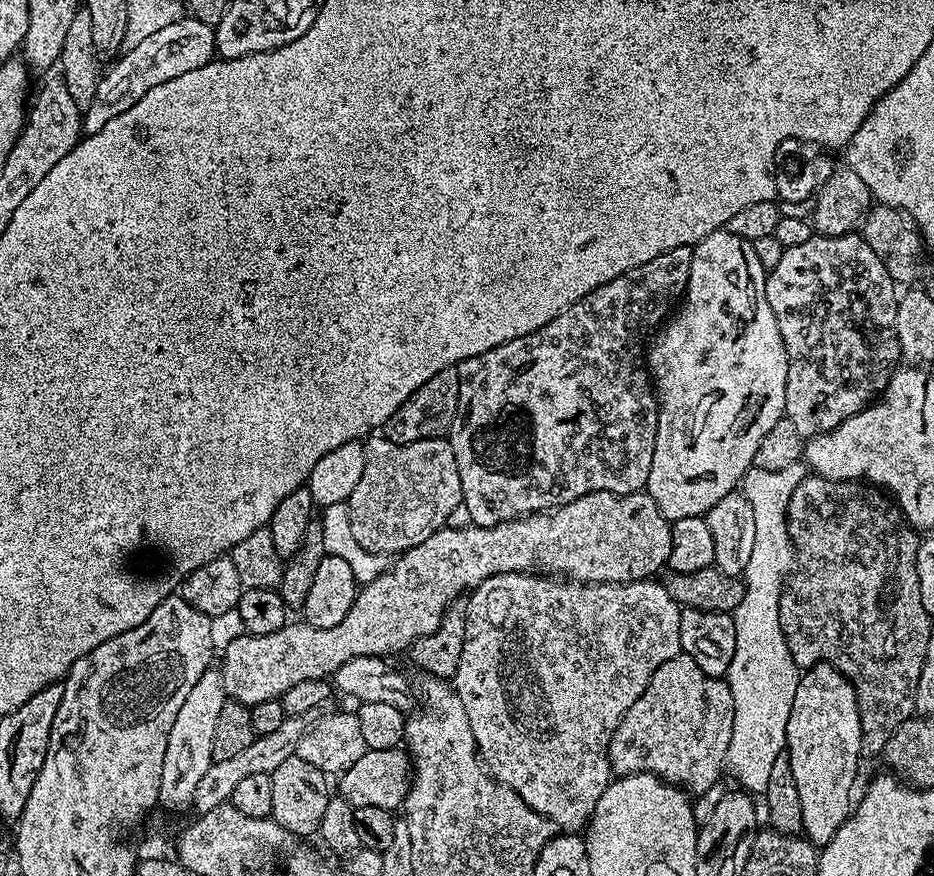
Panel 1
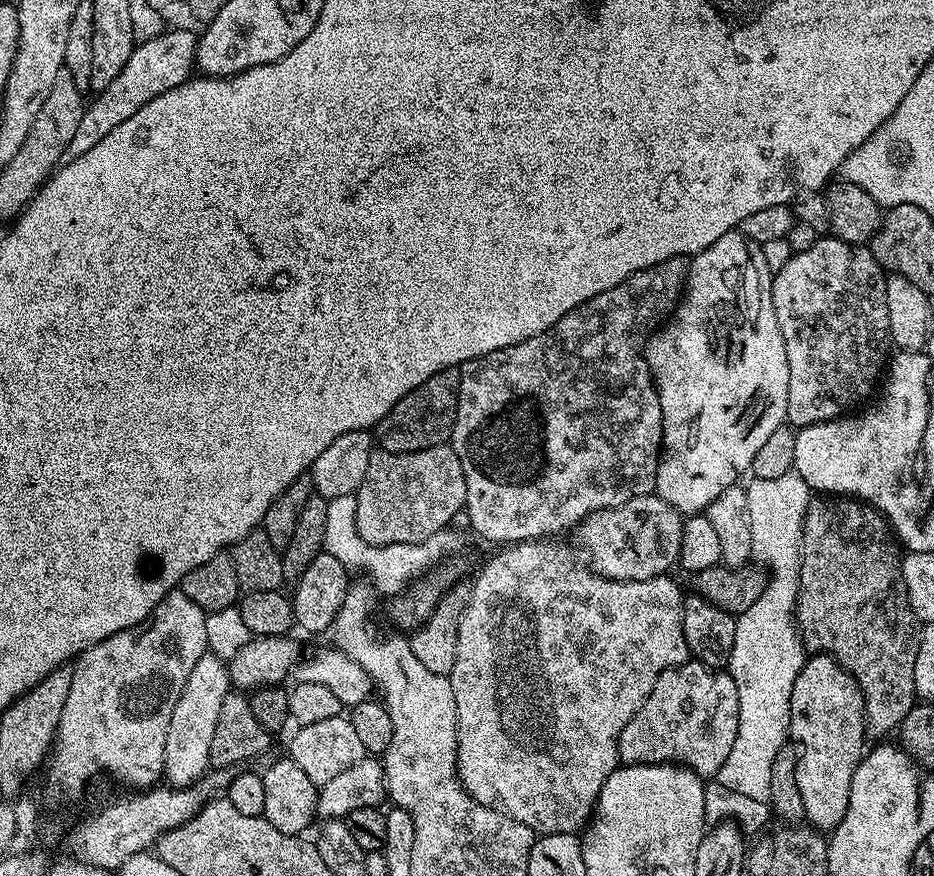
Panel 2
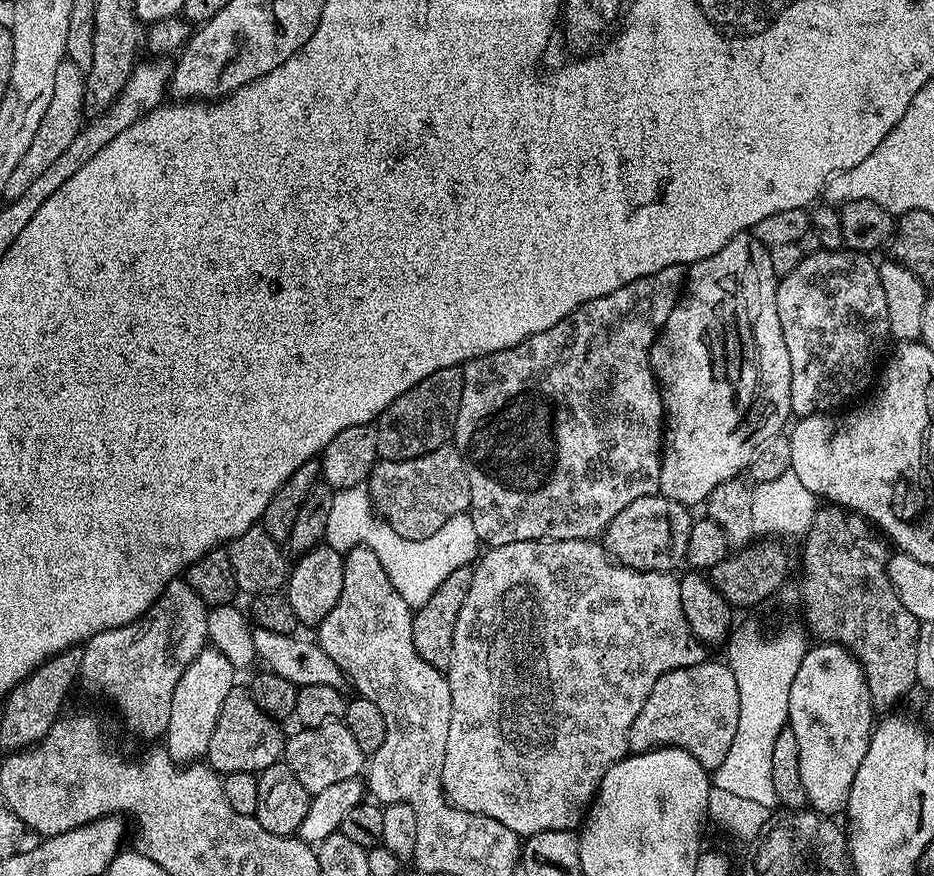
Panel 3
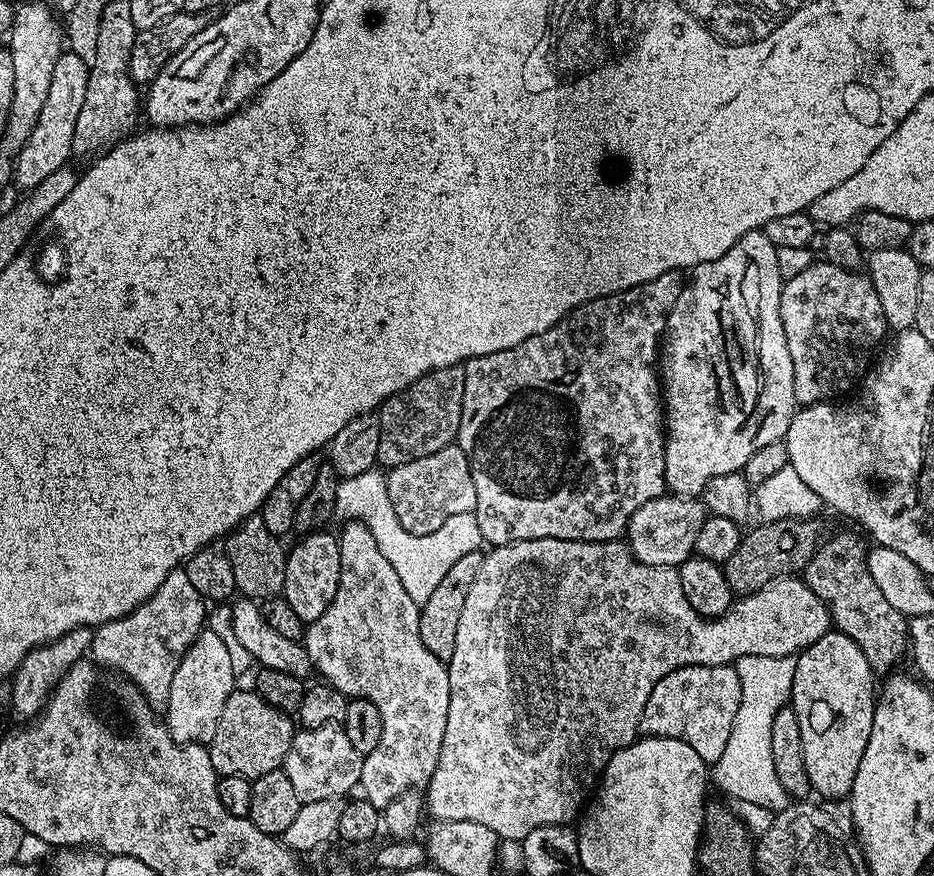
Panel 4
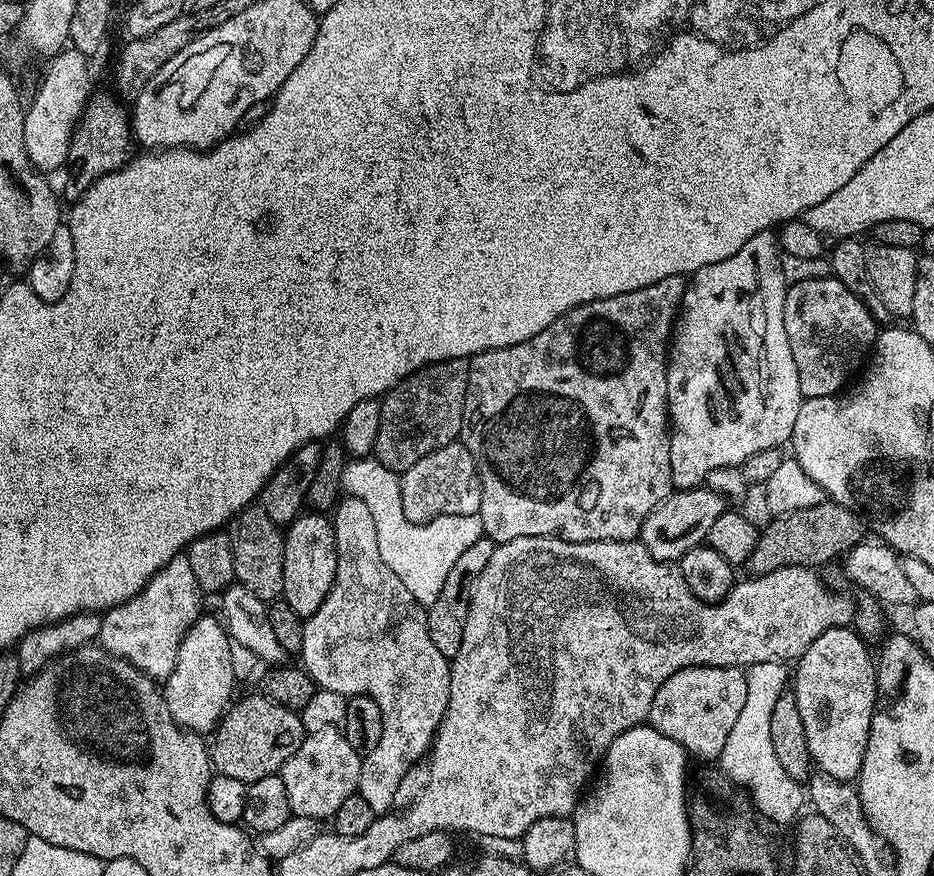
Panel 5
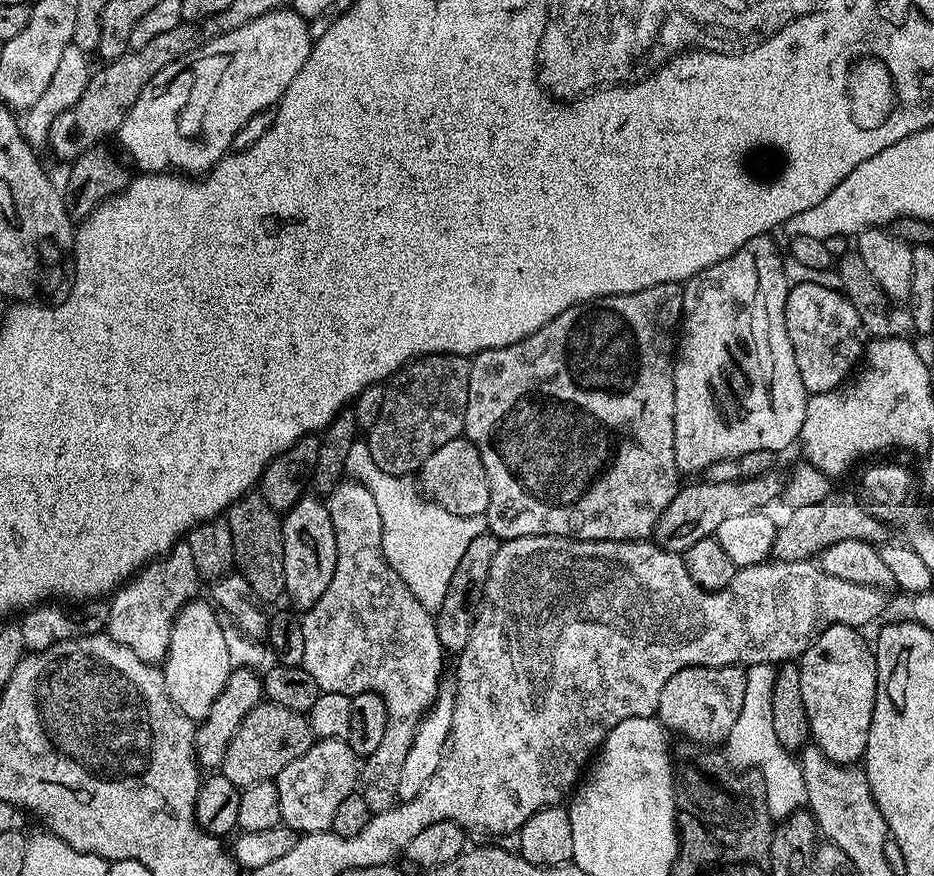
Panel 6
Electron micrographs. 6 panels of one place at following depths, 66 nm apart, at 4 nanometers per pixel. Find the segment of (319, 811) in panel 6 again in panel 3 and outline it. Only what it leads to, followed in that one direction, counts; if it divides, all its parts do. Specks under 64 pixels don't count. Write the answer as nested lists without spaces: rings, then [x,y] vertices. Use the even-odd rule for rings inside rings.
[[[326,722],[326,726],[300,728],[293,736],[291,733],[284,745],[283,759],[310,794],[326,790],[326,786],[334,786],[334,782],[357,779],[366,764],[366,754],[343,722]]]

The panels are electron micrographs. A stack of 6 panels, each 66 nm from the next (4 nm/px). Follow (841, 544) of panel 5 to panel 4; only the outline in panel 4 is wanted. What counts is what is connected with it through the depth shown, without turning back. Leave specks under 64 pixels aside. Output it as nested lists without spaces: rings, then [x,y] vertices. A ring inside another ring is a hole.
[[[819,519],[807,520],[769,520],[757,523],[757,528],[752,528],[743,533],[738,550],[730,554],[730,558],[722,567],[726,574],[726,582],[730,582],[733,593],[737,597],[748,596],[752,592],[762,590],[772,580],[780,576],[790,576],[803,573],[804,567],[814,558],[820,548]]]

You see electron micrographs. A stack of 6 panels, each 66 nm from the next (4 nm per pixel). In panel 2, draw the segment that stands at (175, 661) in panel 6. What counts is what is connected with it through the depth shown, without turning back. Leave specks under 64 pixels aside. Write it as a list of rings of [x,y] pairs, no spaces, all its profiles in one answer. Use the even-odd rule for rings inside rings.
[[[213,654],[198,658],[194,670],[190,670],[190,678],[186,678],[186,686],[182,686],[182,698],[178,698],[174,714],[170,714],[170,730],[166,730],[163,779],[171,787],[187,788],[209,771],[214,725],[218,722],[222,698],[226,698],[229,691],[227,663]]]

